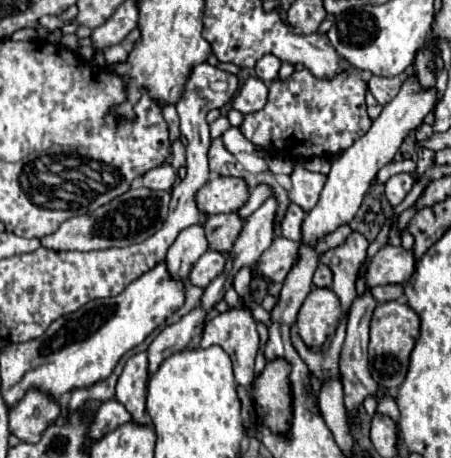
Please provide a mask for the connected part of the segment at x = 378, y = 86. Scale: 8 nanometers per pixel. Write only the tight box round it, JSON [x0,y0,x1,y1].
[369,73,407,105]

